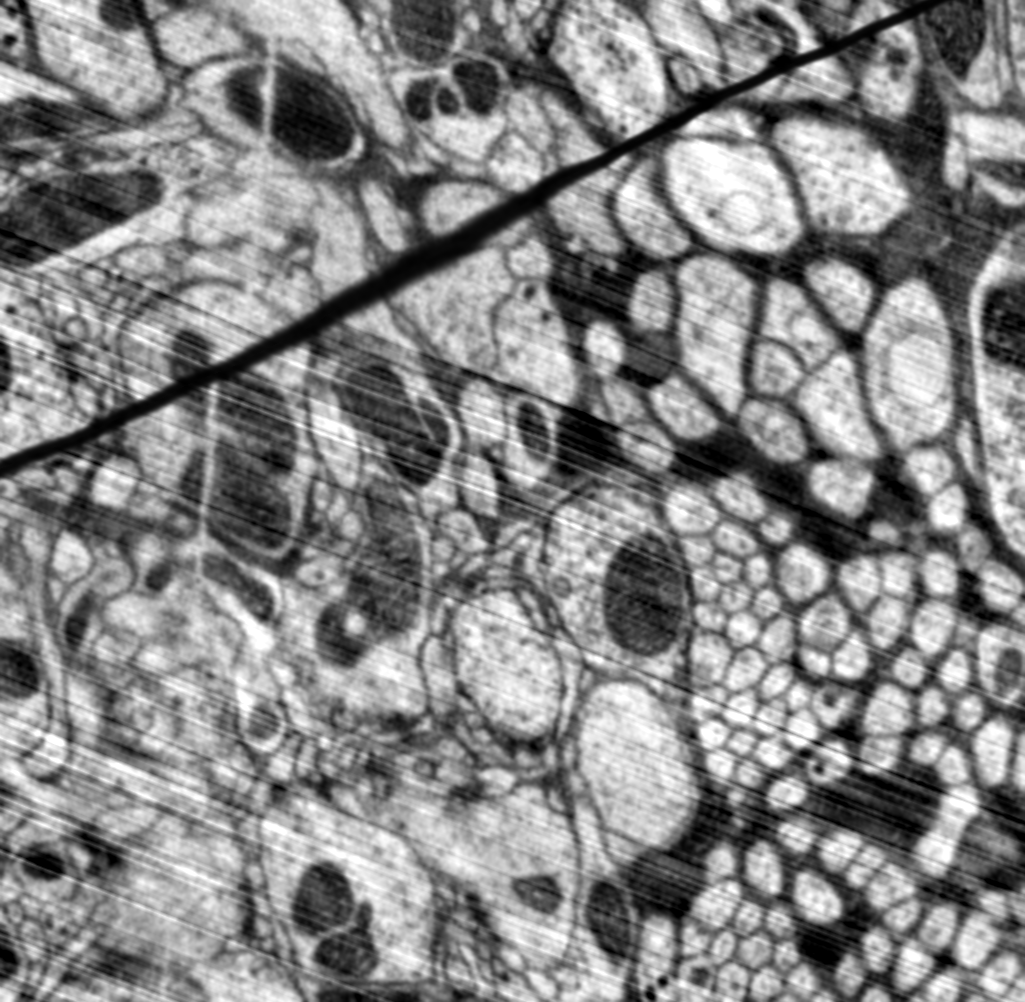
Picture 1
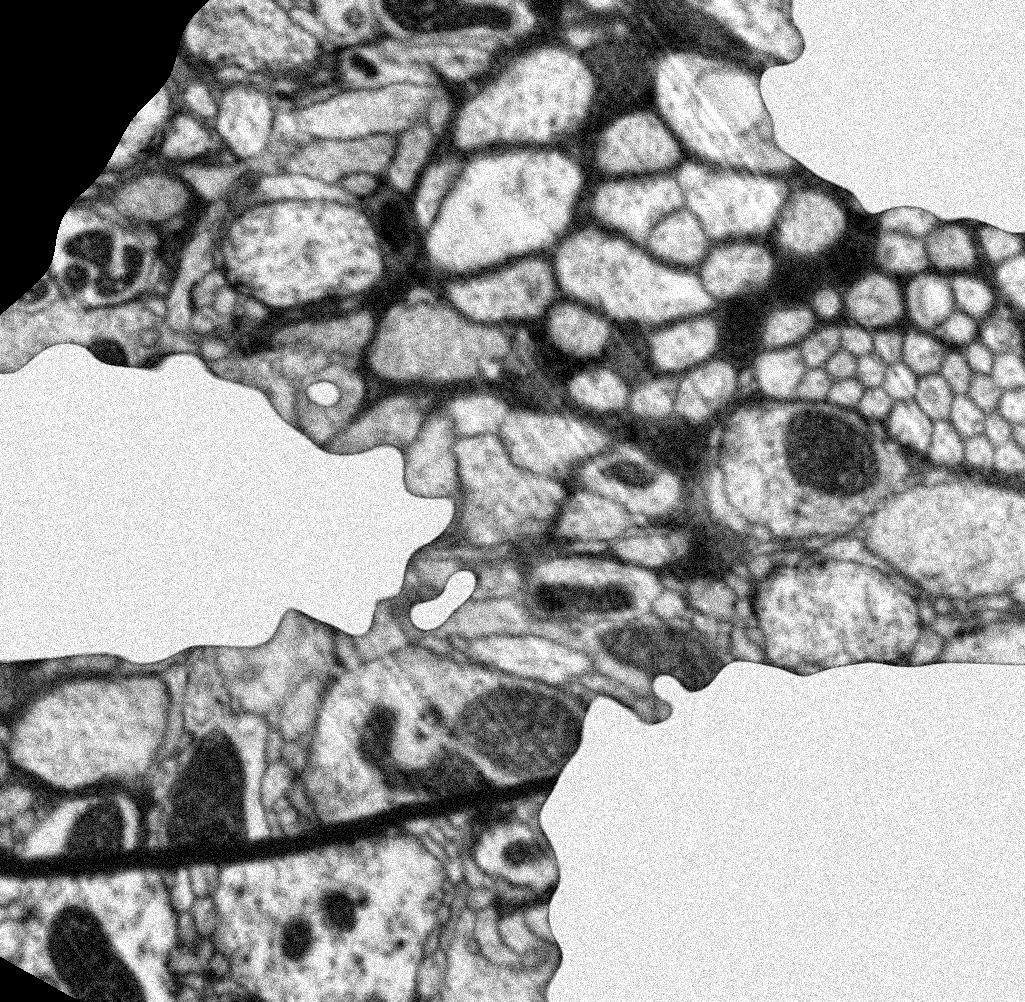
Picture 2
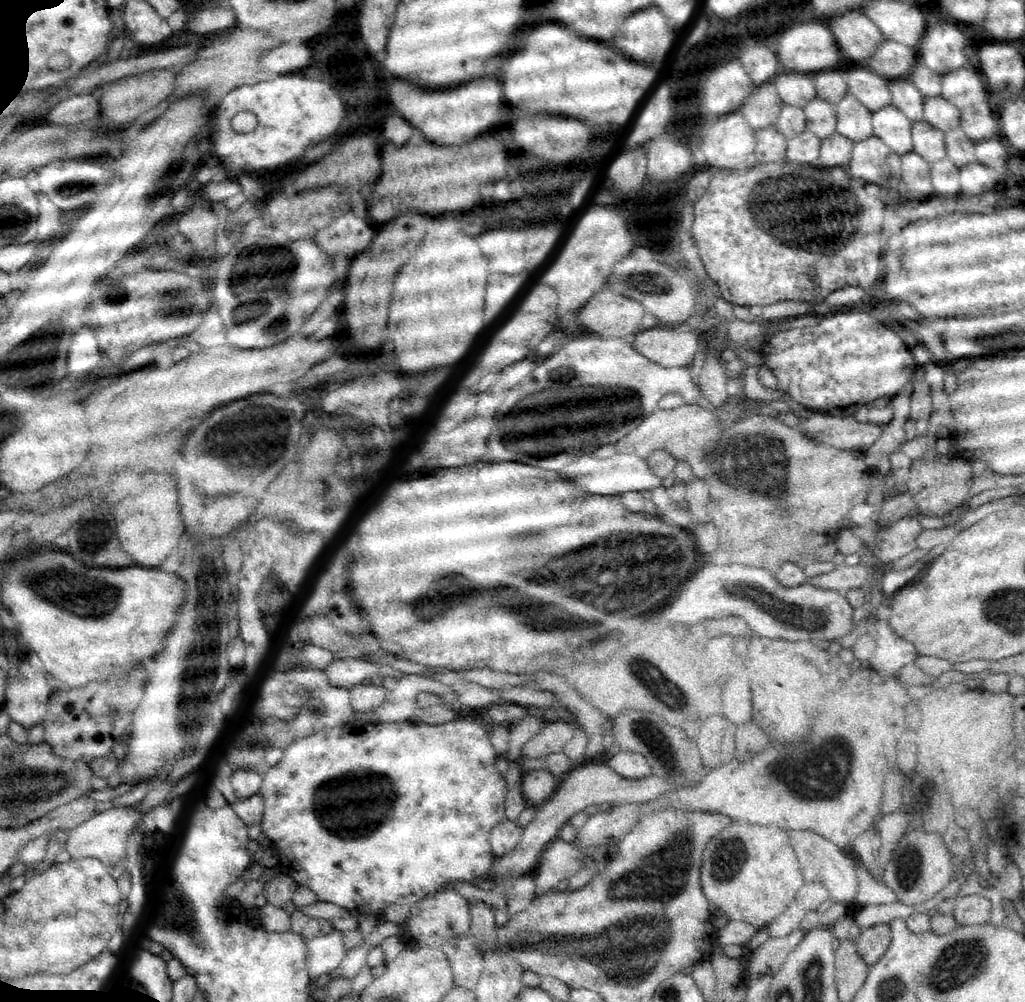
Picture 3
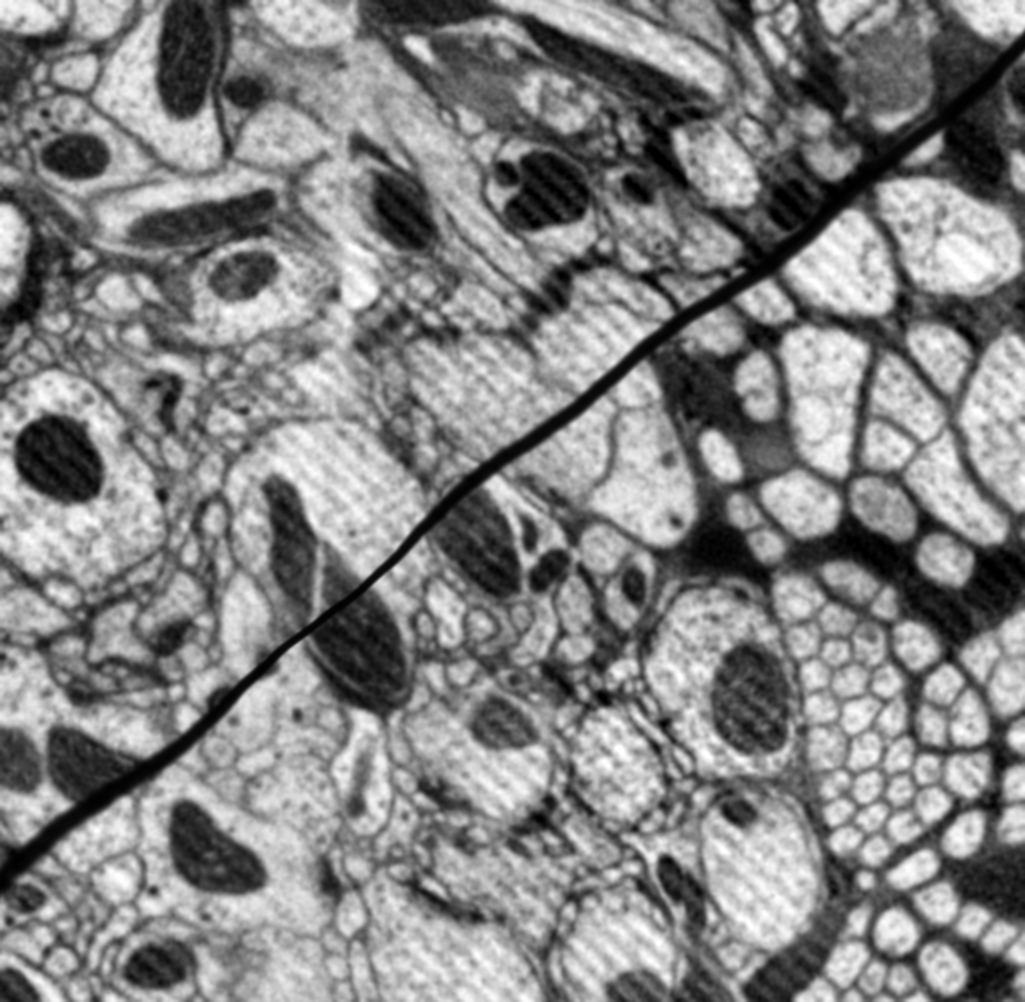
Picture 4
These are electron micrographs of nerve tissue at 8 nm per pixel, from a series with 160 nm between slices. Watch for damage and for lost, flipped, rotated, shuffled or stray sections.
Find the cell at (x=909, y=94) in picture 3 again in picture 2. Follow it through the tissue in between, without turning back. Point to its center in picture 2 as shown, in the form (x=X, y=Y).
(x=956, y=369)

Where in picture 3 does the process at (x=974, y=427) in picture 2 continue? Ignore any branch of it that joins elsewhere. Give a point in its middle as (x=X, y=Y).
(x=930, y=141)

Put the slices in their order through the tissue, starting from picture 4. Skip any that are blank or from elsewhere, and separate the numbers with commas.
4, 3, 1, 2

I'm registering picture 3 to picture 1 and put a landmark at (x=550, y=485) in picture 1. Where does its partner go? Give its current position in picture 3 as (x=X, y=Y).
(x=683, y=277)

